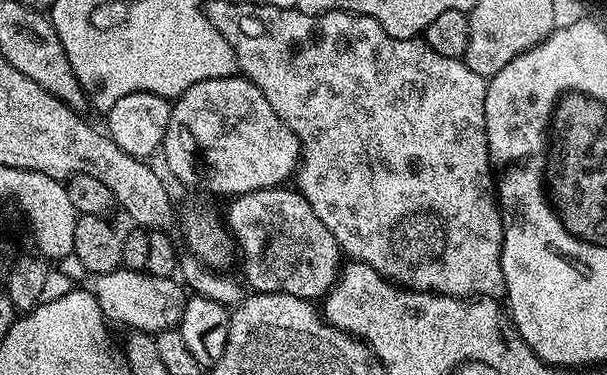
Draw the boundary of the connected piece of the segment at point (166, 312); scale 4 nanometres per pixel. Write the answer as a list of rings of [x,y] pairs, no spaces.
[[[120,268],[99,273],[93,281],[96,303],[107,322],[115,326],[127,325],[127,330],[157,335],[164,329],[177,327],[184,315],[188,293],[183,282],[174,277],[157,277],[145,271]]]

